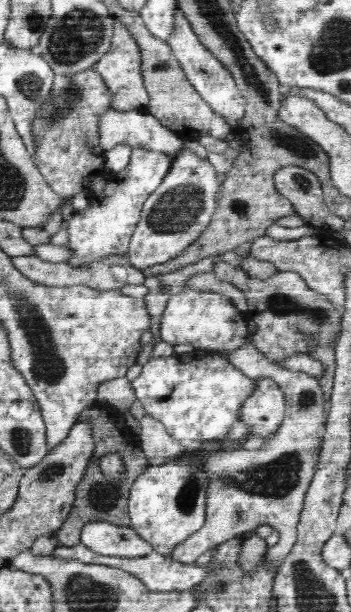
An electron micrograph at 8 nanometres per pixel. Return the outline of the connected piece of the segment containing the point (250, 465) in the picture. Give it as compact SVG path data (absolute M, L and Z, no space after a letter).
M252 339L232 353L226 351L218 354L250 380L269 378L278 384L284 392L286 402L284 421L278 431L261 444L232 451L190 450L180 446L166 432L163 423L146 414L139 420L141 451L152 466L192 457L198 462L200 469L208 474L205 523L196 533L175 546L170 553L172 558L180 563L194 564L202 553L215 548L218 543L224 543L226 539L247 531L256 531L260 525L270 525L278 529L280 544L276 552L278 556L270 554L265 561L277 571L296 543L305 495L317 468L314 457L318 454L317 444L322 442L322 432L330 411L329 402L324 401L324 390L316 378L304 372L290 371L270 361L264 353L256 349Z

